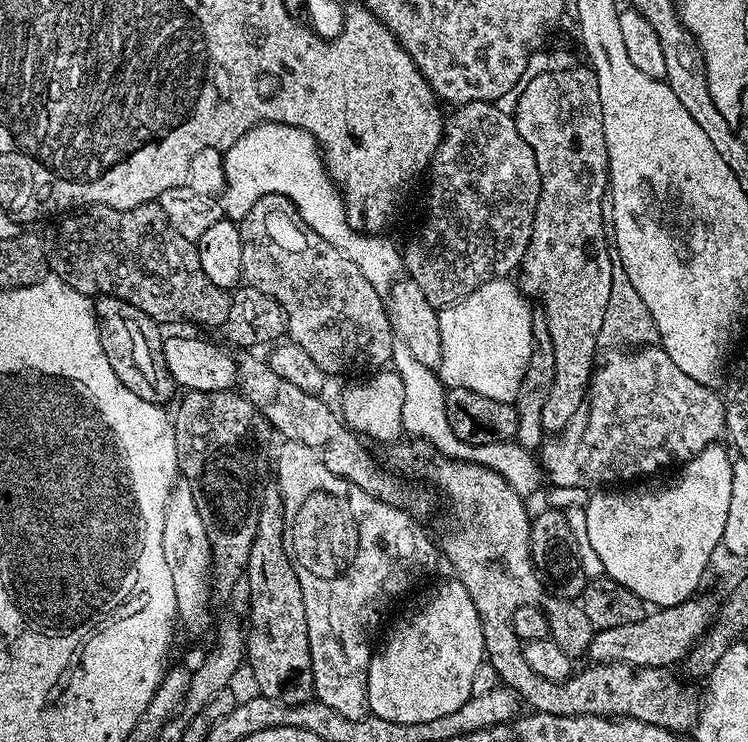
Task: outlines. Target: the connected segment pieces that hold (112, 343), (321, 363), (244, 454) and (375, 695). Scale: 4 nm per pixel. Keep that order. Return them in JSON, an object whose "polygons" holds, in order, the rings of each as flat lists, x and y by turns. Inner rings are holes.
{"polygons":[[[101,296,95,301,96,318,100,329,102,350,106,354,106,362,110,362,110,370,118,374,118,378,126,386,126,390,134,390,138,398,151,404,167,405,172,391,177,391,177,384,172,381,170,370,164,357,165,337,160,336,160,328,153,317,143,308,134,306,129,300]],[[266,194,239,221,242,238,242,280,247,287,270,294,284,311,287,335,329,377,339,372,356,372,359,368,380,370,392,359,394,337,386,300,362,278,362,270,326,238,322,238,296,214,296,208,284,196]],[[239,391,188,392,174,411,176,430,176,466,179,475,190,482,194,490,194,502,198,502,198,514,202,514,202,526,206,526,206,538,212,551,212,574,217,593,228,596,236,583,245,579,250,558,250,546,258,530,260,497,266,487,264,481,264,435,270,432,267,418]],[[444,580,410,601,393,618,384,645,373,651,368,664,368,711,378,718,386,718,386,722,431,722,433,718,442,718,471,698,473,675,478,664,485,660,482,622,474,598,466,594,466,586,460,580]]]}

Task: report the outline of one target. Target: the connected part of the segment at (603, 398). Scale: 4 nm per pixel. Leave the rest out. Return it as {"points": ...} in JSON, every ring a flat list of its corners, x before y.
{"points":[[637,347,630,351,634,352,624,352,621,356,610,357,604,365,601,363,593,371,588,386,586,405,589,424,582,445,582,469,588,480,601,480,604,486,616,486,619,480,652,476,663,468,675,469,687,464,699,452,717,443,721,439,720,435,725,435,728,422,721,393,682,374,664,348]]}

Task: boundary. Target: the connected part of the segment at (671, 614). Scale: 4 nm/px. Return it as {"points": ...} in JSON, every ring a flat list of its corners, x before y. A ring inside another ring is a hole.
{"points":[[693,598,675,604,669,608,656,608,649,611,642,618,642,622,630,622,626,626,614,626,613,628,601,628,593,635,590,646,587,650,589,657,593,656,592,660,597,664,607,664,609,661,614,663,632,664,636,668,650,667,650,668,668,668,672,666,676,660,683,661,684,657,688,655,688,651,699,642,704,633,712,627,714,619,714,604,708,600,700,600,701,598]]}

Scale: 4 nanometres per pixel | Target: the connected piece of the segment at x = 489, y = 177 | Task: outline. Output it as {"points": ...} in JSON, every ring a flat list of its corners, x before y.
{"points":[[470,102,459,105,453,112,456,113,445,119,444,132,440,135,440,144,436,148,431,165,426,172,426,177,428,176,428,201,424,204,424,221,421,222,416,236,410,237,408,245,403,245,402,248,407,275,418,282,422,294,426,294,426,302,430,302,430,306,434,306,437,310,457,304,459,300,469,296,472,291,484,283,507,277,510,274,507,272,515,273,519,269,532,237,534,214,540,197,540,175,538,174,538,162,534,162,534,150,530,150,530,146,526,146,526,138,522,138,522,134,518,134,515,119,501,112,499,103]]}

